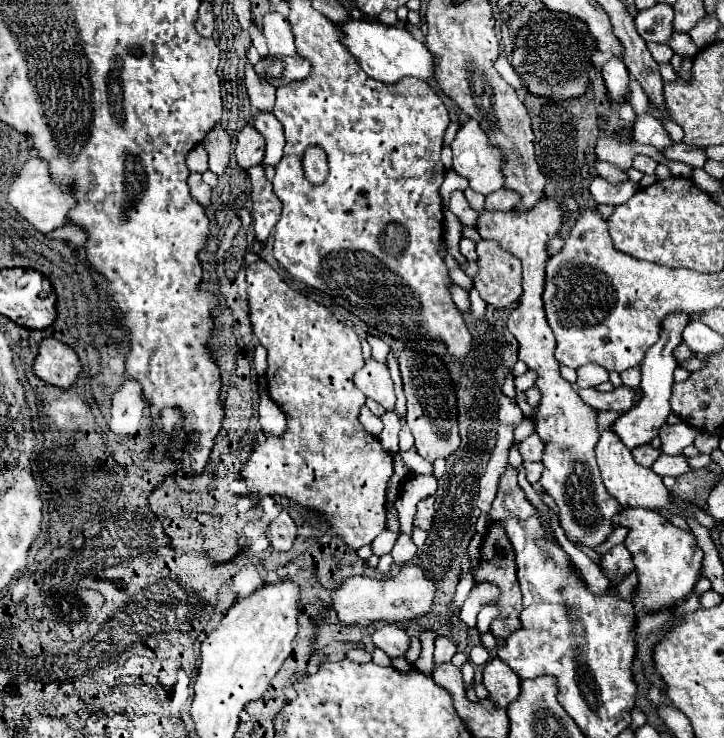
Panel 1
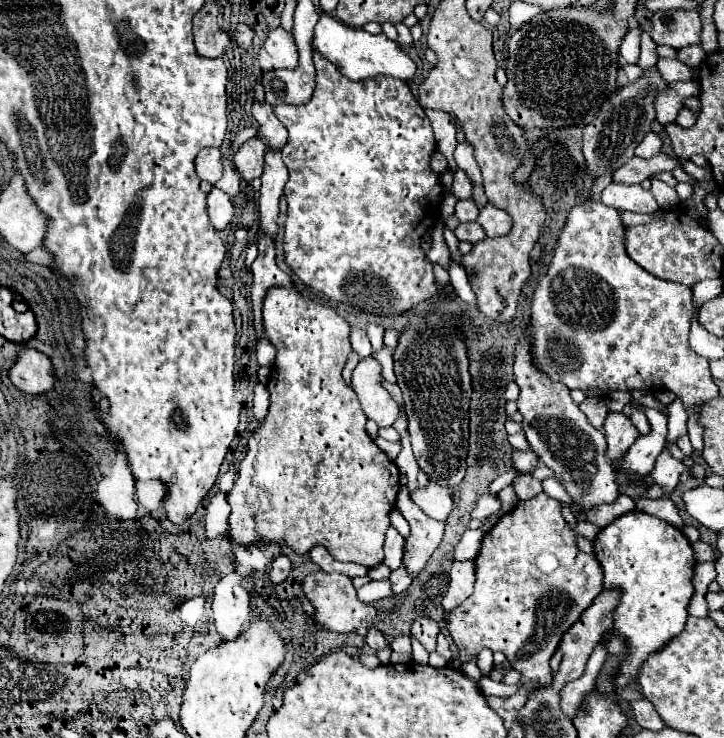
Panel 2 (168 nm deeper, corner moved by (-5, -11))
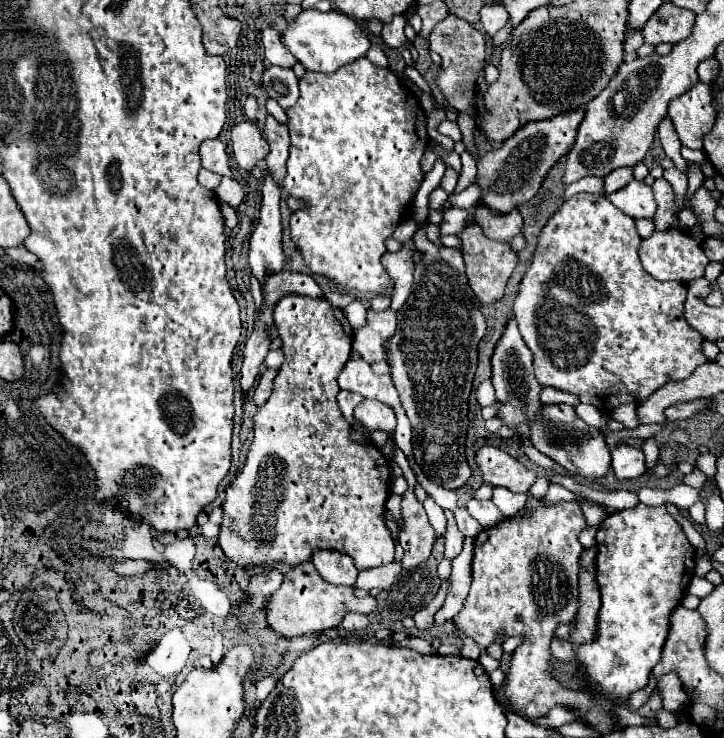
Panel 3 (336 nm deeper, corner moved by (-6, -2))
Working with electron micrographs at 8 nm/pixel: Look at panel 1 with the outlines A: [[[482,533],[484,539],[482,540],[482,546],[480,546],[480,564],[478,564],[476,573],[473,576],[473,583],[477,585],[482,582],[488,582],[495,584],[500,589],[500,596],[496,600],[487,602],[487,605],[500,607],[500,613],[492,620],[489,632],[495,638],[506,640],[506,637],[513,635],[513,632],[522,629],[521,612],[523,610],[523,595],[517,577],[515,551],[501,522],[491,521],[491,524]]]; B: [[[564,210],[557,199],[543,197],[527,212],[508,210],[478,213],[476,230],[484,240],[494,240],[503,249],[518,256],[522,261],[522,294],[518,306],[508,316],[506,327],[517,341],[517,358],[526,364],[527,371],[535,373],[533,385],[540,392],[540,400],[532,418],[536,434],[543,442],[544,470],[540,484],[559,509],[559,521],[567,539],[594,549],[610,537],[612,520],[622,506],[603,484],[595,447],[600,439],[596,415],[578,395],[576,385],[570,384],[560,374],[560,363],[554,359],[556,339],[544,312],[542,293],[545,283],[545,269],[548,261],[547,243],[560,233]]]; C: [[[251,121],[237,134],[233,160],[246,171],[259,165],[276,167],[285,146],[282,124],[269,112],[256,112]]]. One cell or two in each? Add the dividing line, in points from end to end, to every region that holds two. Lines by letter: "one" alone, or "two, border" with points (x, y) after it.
A: one
B: one
C: two, border (251, 123), (264, 141), (264, 153), (261, 164)

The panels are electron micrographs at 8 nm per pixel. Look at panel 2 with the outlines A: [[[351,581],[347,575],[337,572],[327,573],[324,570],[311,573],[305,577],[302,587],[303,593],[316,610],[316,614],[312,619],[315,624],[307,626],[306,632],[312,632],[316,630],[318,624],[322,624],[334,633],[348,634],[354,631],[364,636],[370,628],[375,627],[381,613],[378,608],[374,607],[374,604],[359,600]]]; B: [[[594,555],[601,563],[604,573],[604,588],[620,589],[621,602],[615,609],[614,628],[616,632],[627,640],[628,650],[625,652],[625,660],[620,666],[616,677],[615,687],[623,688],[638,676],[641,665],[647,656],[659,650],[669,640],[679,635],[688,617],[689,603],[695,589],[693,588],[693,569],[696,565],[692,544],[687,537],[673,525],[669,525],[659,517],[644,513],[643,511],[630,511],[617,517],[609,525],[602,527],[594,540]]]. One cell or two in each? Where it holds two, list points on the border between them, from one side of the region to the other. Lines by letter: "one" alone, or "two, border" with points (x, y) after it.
A: one
B: one

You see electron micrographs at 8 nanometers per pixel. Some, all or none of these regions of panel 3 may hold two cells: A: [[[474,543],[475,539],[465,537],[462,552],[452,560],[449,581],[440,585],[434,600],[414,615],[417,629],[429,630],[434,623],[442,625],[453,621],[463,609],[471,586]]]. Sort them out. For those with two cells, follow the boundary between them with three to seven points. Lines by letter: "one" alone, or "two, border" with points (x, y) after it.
A: two, border (449, 581), (449, 587), (443, 602), (435, 612), (435, 622)

